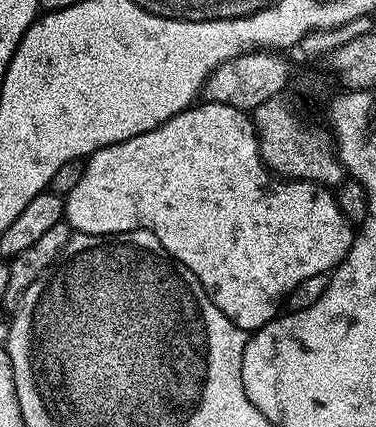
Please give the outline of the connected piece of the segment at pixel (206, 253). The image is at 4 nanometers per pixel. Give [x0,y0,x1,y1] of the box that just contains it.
[64,101,355,331]

